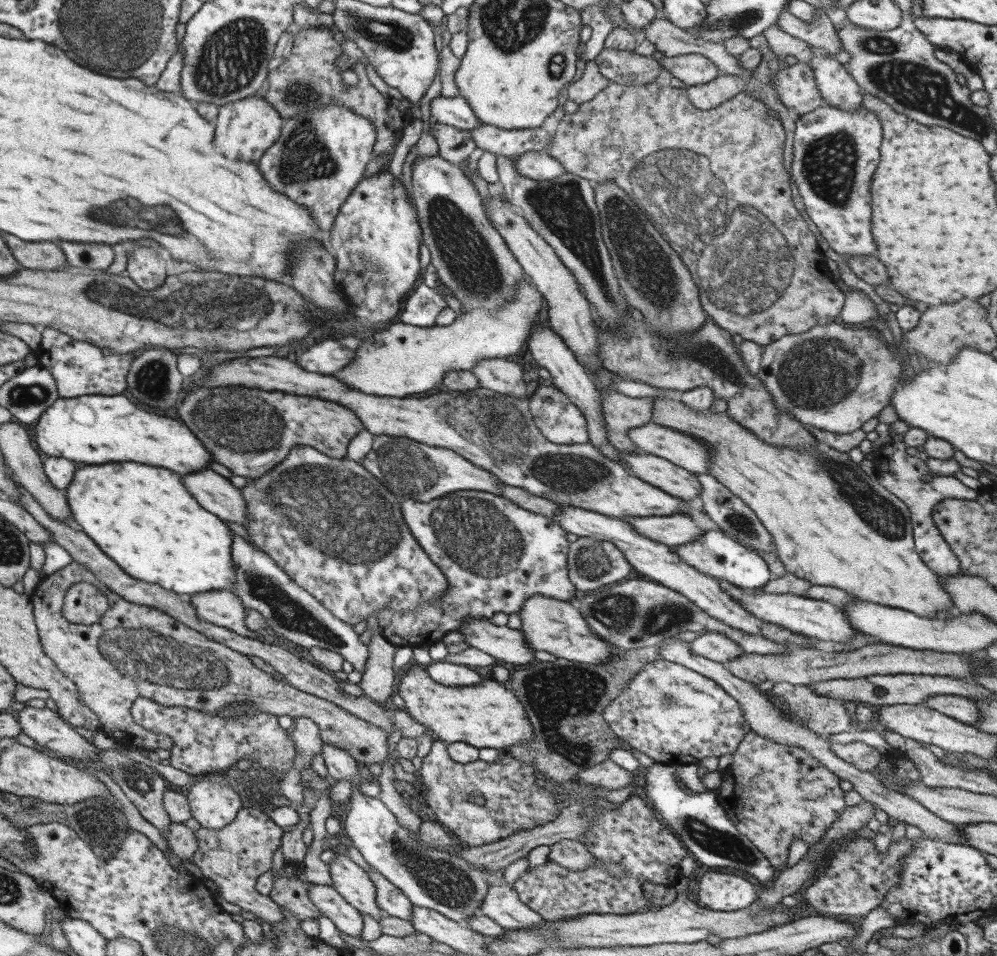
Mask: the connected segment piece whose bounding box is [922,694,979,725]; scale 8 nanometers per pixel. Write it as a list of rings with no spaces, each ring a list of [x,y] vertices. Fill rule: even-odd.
[[[935,694],[935,696],[925,698],[922,704],[968,725],[977,724],[977,722],[979,722],[979,717],[977,717],[977,705],[973,703],[972,699],[955,695]]]

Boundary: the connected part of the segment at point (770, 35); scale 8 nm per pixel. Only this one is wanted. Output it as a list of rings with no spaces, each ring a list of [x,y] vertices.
[[[771,25],[763,30],[763,37],[767,40],[769,49],[777,57],[789,55],[795,57],[801,63],[808,63],[815,48],[811,48],[809,44],[789,36],[783,32],[777,25]]]

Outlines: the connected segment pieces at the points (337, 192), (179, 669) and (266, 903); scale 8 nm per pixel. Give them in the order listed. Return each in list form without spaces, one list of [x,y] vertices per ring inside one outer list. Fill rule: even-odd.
[[[337,103],[312,108],[304,114],[284,120],[277,140],[261,154],[259,170],[263,178],[269,182],[269,186],[281,190],[287,198],[293,198],[295,202],[307,206],[321,230],[329,230],[341,203],[345,202],[353,187],[363,178],[363,170],[372,158],[374,142],[375,127],[364,116],[354,114]]]
[[[73,561],[71,564],[56,570],[53,574],[41,578],[29,598],[43,653],[77,687],[81,703],[89,707],[99,717],[100,731],[116,742],[123,745],[136,745],[143,749],[163,748],[163,750],[171,750],[173,741],[169,737],[158,733],[149,733],[133,722],[130,706],[133,704],[133,700],[141,696],[153,700],[161,706],[181,706],[197,710],[197,712],[203,714],[223,714],[227,708],[249,704],[251,708],[255,708],[255,712],[269,712],[269,714],[276,717],[290,716],[293,720],[301,718],[301,716],[309,718],[309,720],[315,722],[320,732],[320,739],[325,744],[331,744],[331,746],[343,750],[353,760],[364,765],[383,764],[385,760],[393,762],[392,768],[397,770],[400,777],[399,785],[409,787],[412,783],[411,779],[406,778],[405,775],[399,772],[399,764],[396,763],[398,758],[395,754],[389,754],[387,749],[388,734],[381,728],[349,714],[349,712],[332,702],[301,692],[291,685],[273,679],[269,673],[253,665],[246,655],[239,654],[237,651],[207,638],[196,630],[191,630],[182,622],[169,616],[165,611],[124,600],[120,595],[108,590],[85,565]],[[75,582],[87,582],[95,586],[107,600],[105,612],[93,624],[73,624],[61,616],[61,603],[63,603],[65,590]]]
[[[241,807],[233,821],[223,828],[200,827],[193,831],[197,846],[189,861],[199,868],[205,879],[213,882],[225,902],[236,904],[267,924],[281,922],[283,913],[280,906],[255,889],[256,878],[271,868],[272,855],[281,844],[281,829],[266,815],[266,811]]]

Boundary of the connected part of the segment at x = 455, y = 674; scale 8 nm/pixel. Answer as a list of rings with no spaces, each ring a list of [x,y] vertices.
[[[430,662],[425,669],[427,676],[441,686],[469,686],[479,682],[479,675],[470,667],[449,662]]]

